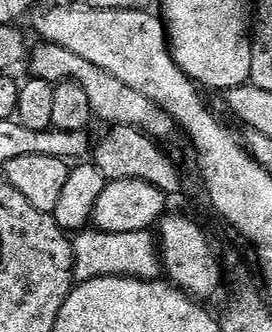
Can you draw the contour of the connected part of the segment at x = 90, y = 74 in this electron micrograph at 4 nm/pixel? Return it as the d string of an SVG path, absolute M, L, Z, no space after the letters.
M37 42L34 48L32 45L27 56L28 64L30 77L42 79L54 86L62 84L64 80L74 80L83 88L83 94L87 96L87 102L91 104L94 117L98 121L106 120L106 125L137 128L158 142L166 142L165 140L171 139L173 135L178 135L178 126L171 118L171 114L167 114L167 110L151 102L151 98L131 90L131 86L119 82L115 74L107 74L107 70L99 70L99 66L87 62L87 58L79 58L79 54L71 54L71 50L67 50L61 44Z

